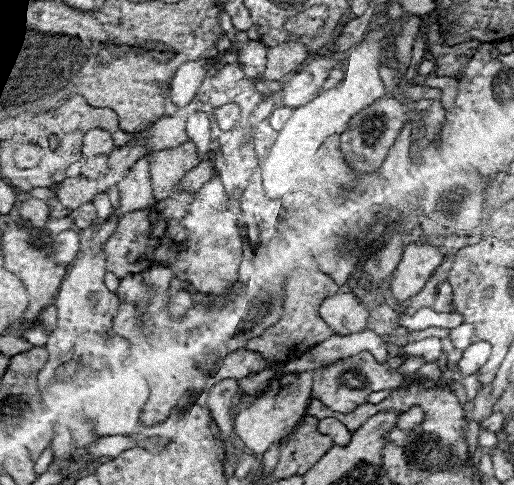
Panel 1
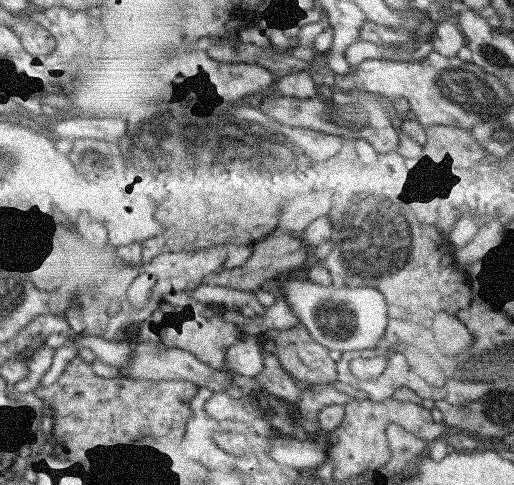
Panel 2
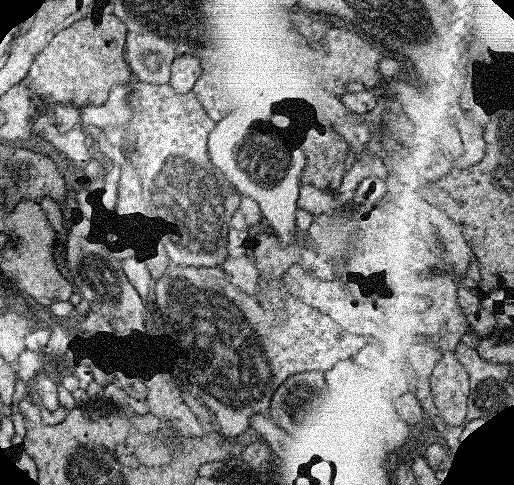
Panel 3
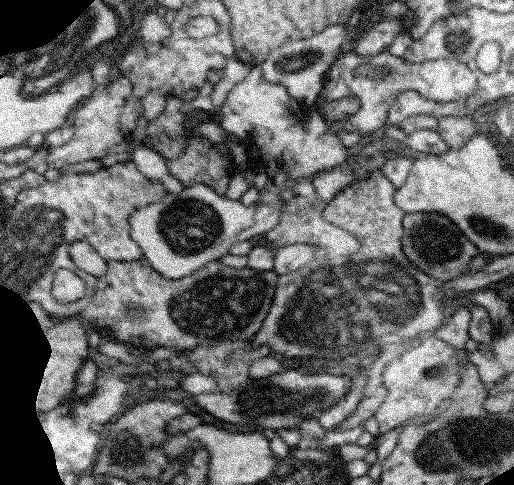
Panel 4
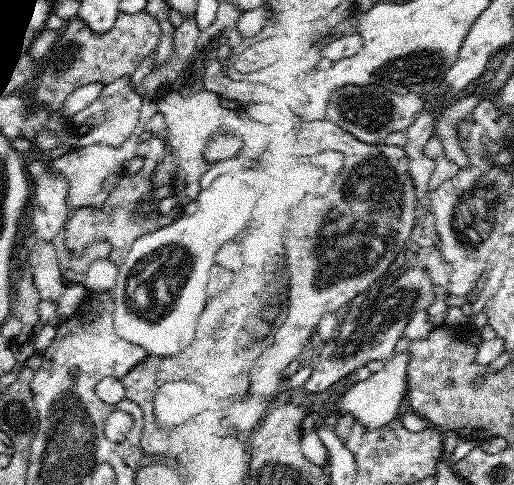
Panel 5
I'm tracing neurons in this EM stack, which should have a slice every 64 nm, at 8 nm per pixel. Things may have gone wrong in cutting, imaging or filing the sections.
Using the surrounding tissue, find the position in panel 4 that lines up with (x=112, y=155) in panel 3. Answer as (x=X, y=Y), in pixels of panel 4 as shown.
(x=144, y=357)

